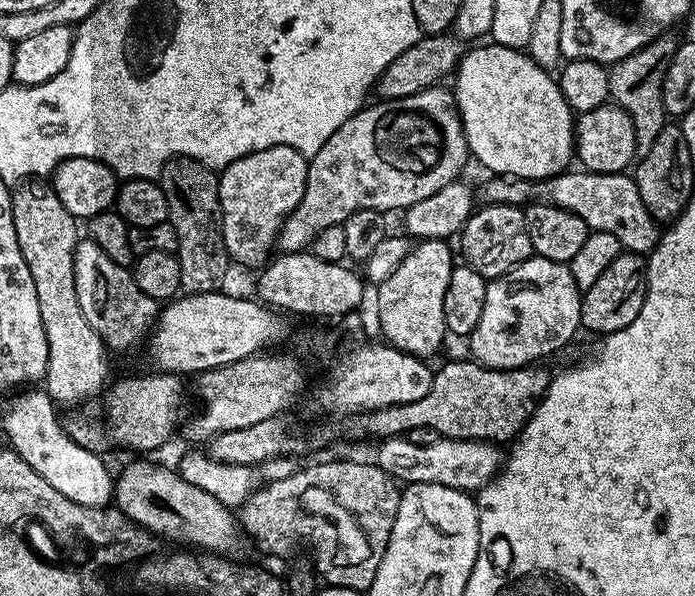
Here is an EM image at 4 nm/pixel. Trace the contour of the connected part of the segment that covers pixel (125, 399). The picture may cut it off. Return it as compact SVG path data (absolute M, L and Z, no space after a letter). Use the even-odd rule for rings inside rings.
M156 370L153 373L153 376L113 379L102 396L104 424L108 427L109 438L124 448L133 448L136 454L152 454L148 452L162 447L182 420L180 407L184 404L184 384L180 380L183 379L175 372Z

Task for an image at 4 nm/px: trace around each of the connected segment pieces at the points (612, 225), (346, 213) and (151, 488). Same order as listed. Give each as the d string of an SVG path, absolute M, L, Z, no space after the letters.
M565 170L557 176L545 180L517 180L493 175L478 188L478 196L484 204L515 204L527 206L533 202L553 204L562 210L570 210L586 222L593 232L614 234L618 238L621 249L647 254L656 247L662 235L658 221L646 210L642 202L642 194L638 194L638 186L631 175L623 172L614 174L598 174L587 170Z
M444 86L424 88L418 94L410 94L410 98L380 100L376 102L373 108L365 106L352 116L348 116L346 122L342 122L342 126L338 126L338 130L334 130L334 134L330 134L330 138L326 138L326 146L322 146L322 150L318 150L318 154L314 154L308 160L306 190L302 194L302 202L298 202L298 206L294 206L294 210L286 217L284 224L280 228L278 237L279 251L281 253L305 251L311 245L312 240L318 238L318 234L322 234L322 230L326 230L326 226L343 224L346 218L350 218L350 214L354 214L363 208L377 208L382 213L391 214L395 208L403 210L414 206L414 202L422 202L422 198L430 198L430 194L438 194L438 190L442 190L442 186L450 186L457 183L461 179L460 171L467 166L468 160L470 164L468 143L466 142L464 127L460 121L460 112L456 108L456 98L449 89L447 92Z
M136 458L133 464L128 464L121 470L120 476L114 480L114 504L121 512L125 512L135 524L141 524L149 532L155 532L165 541L177 540L177 545L191 546L196 550L214 552L217 556L240 558L247 548L250 548L237 516L233 509L223 505L213 494L200 490L180 476L180 473L171 467L163 468L160 464L151 464L151 459Z

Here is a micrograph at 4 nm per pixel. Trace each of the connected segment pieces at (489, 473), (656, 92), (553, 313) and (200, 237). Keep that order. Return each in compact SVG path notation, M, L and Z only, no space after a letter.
M402 435L379 441L375 448L374 463L387 476L391 476L393 480L404 486L409 484L437 484L438 486L450 486L459 492L475 494L491 482L502 467L502 452L500 456L499 450L496 449L499 447L487 440L446 440L441 438L438 442L430 442L430 446L418 446L414 442L410 442L407 435Z
M672 34L659 36L642 50L622 58L608 68L608 94L618 107L630 114L630 122L634 122L637 157L645 156L650 146L654 146L654 138L662 134L669 119L668 111L664 109L664 71L676 53L677 43L677 37L672 37Z
M535 254L516 268L510 269L505 276L489 279L482 318L478 318L478 326L474 326L472 335L466 340L469 350L472 351L469 352L471 359L488 368L523 368L543 361L540 360L543 356L558 351L563 344L571 342L576 331L581 331L581 295L582 289L574 282L568 264L559 264Z
M173 156L164 163L158 183L166 194L168 223L174 226L174 234L178 234L176 256L182 270L181 289L188 294L217 291L227 278L230 267L220 221L219 175L194 158Z

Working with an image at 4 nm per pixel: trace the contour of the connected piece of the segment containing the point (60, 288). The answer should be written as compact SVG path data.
M29 178L13 187L12 217L14 234L18 234L18 250L30 266L34 290L38 293L38 311L42 314L42 330L46 330L48 365L43 387L57 405L80 404L92 400L105 391L109 383L109 349L104 340L86 322L82 306L78 306L78 290L74 290L74 250L78 243L76 217L58 202L51 183L40 178Z

